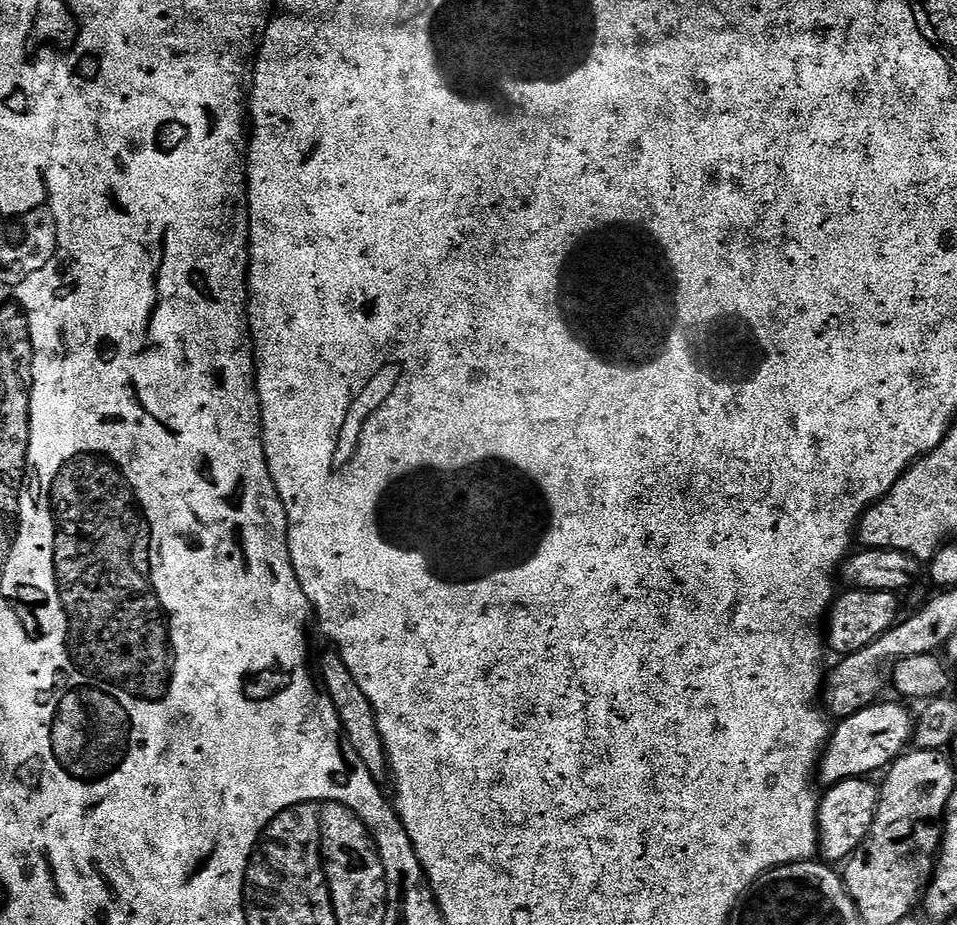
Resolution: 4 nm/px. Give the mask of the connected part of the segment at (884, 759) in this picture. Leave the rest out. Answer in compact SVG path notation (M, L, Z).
M877 702L843 717L831 729L828 743L818 761L818 780L831 786L843 780L868 778L871 772L883 773L909 747L913 739L914 716L900 704Z

